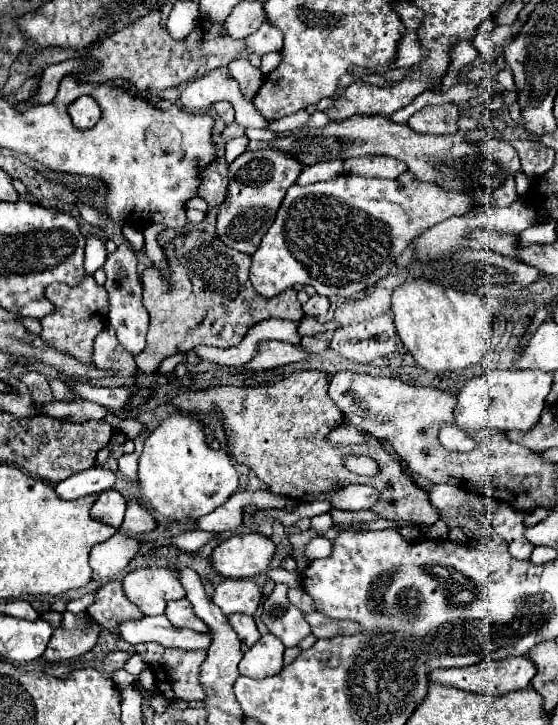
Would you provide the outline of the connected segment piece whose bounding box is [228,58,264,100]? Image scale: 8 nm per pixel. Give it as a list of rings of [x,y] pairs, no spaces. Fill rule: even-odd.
[[[238,58],[238,60],[232,60],[228,64],[228,70],[232,74],[232,78],[236,78],[236,82],[240,84],[240,90],[242,90],[242,96],[246,100],[252,100],[258,92],[258,86],[264,82],[264,76],[258,68],[250,66],[248,60],[244,58]]]

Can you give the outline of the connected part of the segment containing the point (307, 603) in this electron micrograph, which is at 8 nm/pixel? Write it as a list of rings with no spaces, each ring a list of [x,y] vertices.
[[[292,588],[292,590],[288,592],[288,598],[290,598],[290,602],[292,602],[298,610],[302,610],[304,614],[316,612],[316,604],[312,604],[312,598],[310,598],[302,588]]]

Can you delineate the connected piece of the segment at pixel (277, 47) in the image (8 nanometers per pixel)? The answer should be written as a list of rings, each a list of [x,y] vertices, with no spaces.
[[[264,22],[260,26],[260,30],[250,34],[250,38],[244,40],[244,42],[246,42],[250,52],[264,56],[264,54],[269,52],[280,51],[283,46],[283,39],[284,35],[278,28],[274,28],[268,22]]]

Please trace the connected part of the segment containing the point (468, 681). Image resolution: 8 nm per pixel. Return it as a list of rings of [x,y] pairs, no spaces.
[[[516,656],[516,658],[506,658],[506,660],[484,660],[480,664],[464,666],[464,668],[444,668],[444,670],[432,670],[430,672],[430,682],[440,682],[446,686],[454,686],[460,690],[468,692],[480,692],[488,696],[504,696],[514,690],[522,690],[530,686],[530,680],[536,674],[536,666],[530,662],[528,656]]]

